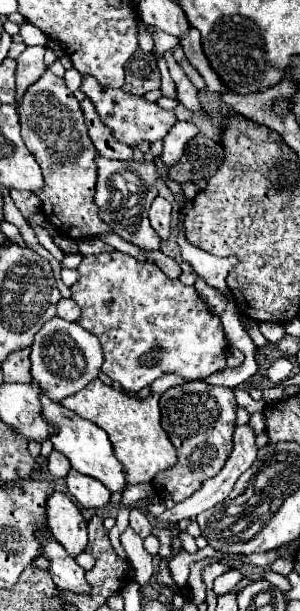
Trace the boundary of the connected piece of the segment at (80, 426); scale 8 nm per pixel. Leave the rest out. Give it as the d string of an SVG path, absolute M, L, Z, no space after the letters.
M40 391L40 403L42 403L42 417L52 427L56 427L56 433L50 437L54 449L64 453L76 471L102 481L110 491L124 491L126 479L120 469L122 465L120 465L120 461L116 461L116 457L112 453L112 443L108 441L108 435L104 433L104 429L94 425L92 421L84 421L74 411L62 407L58 401L52 401L46 395L46 391Z

